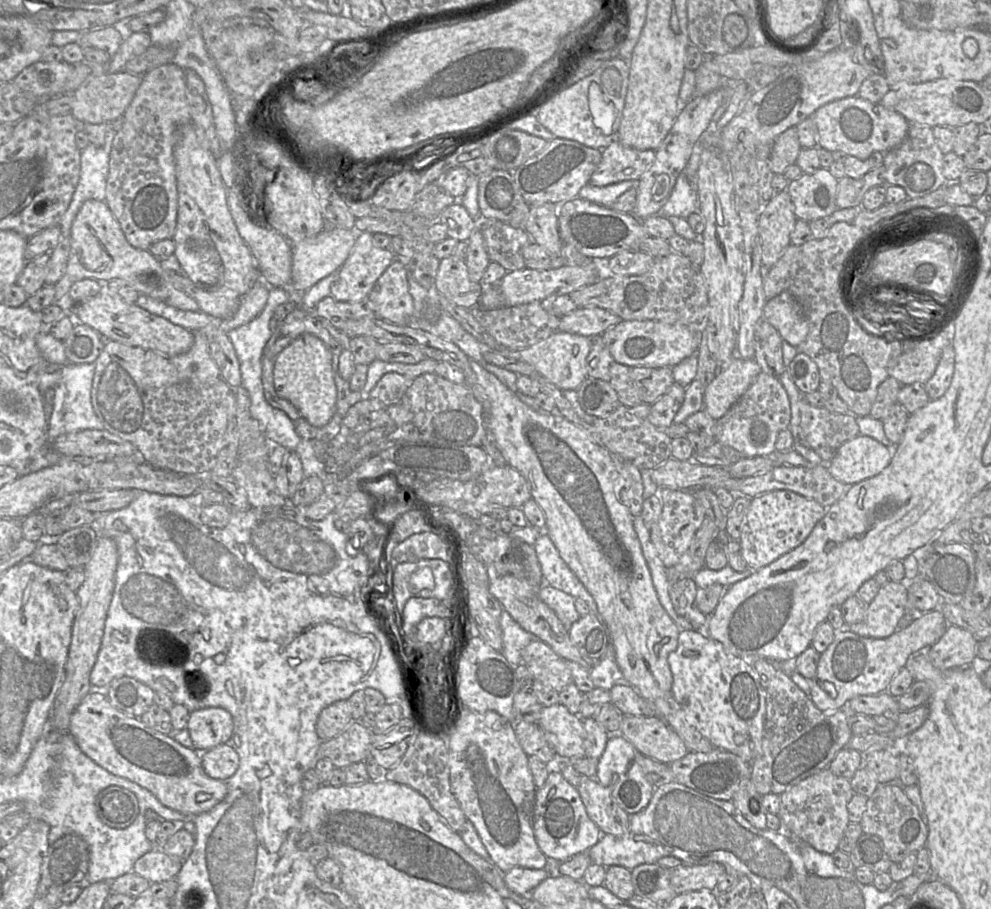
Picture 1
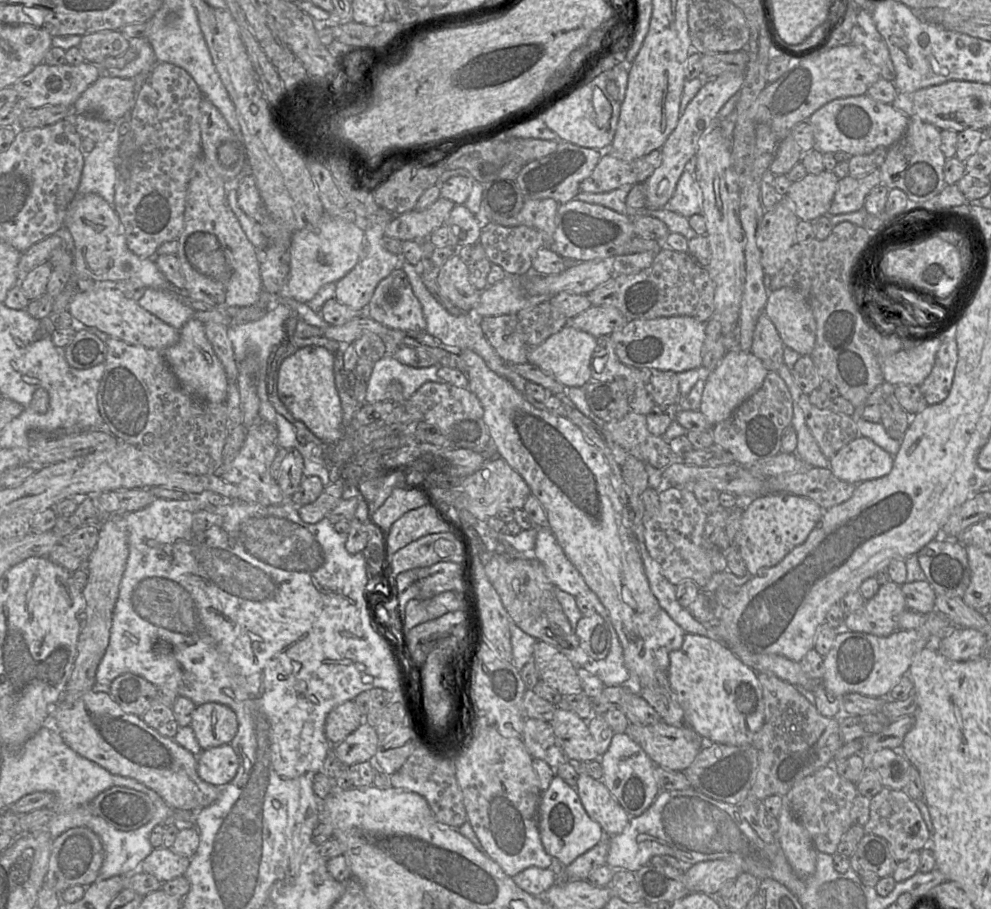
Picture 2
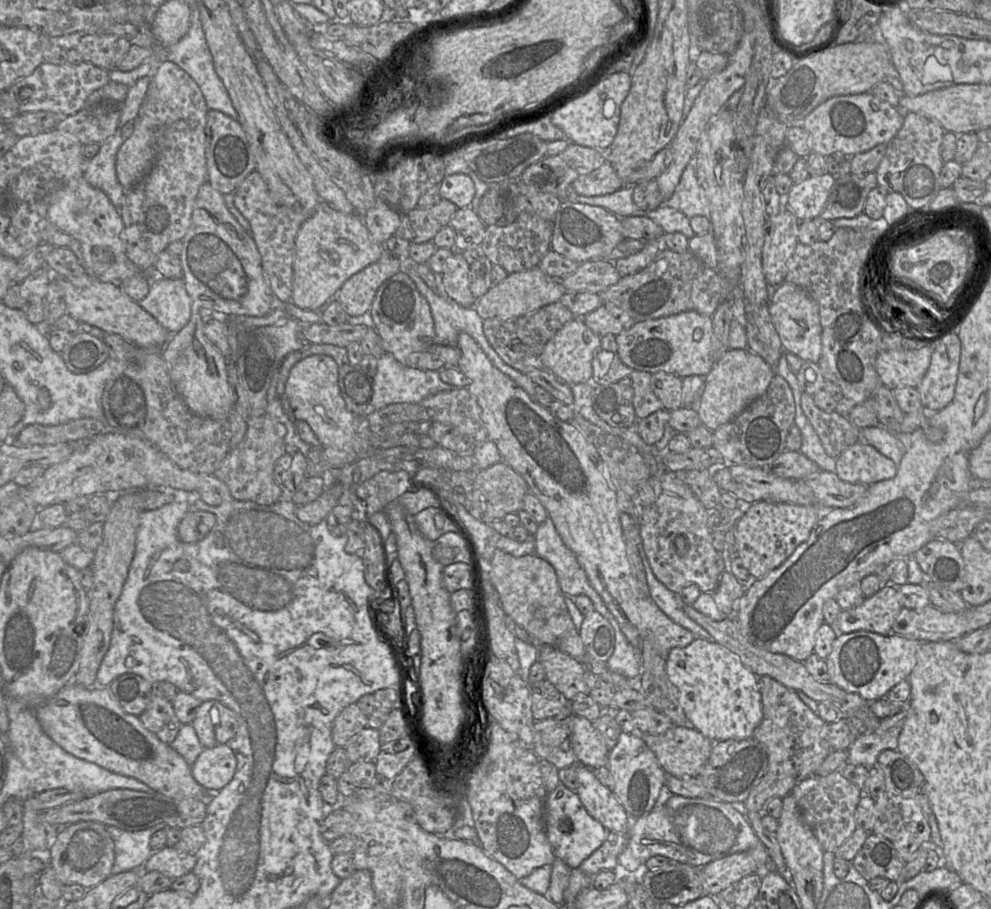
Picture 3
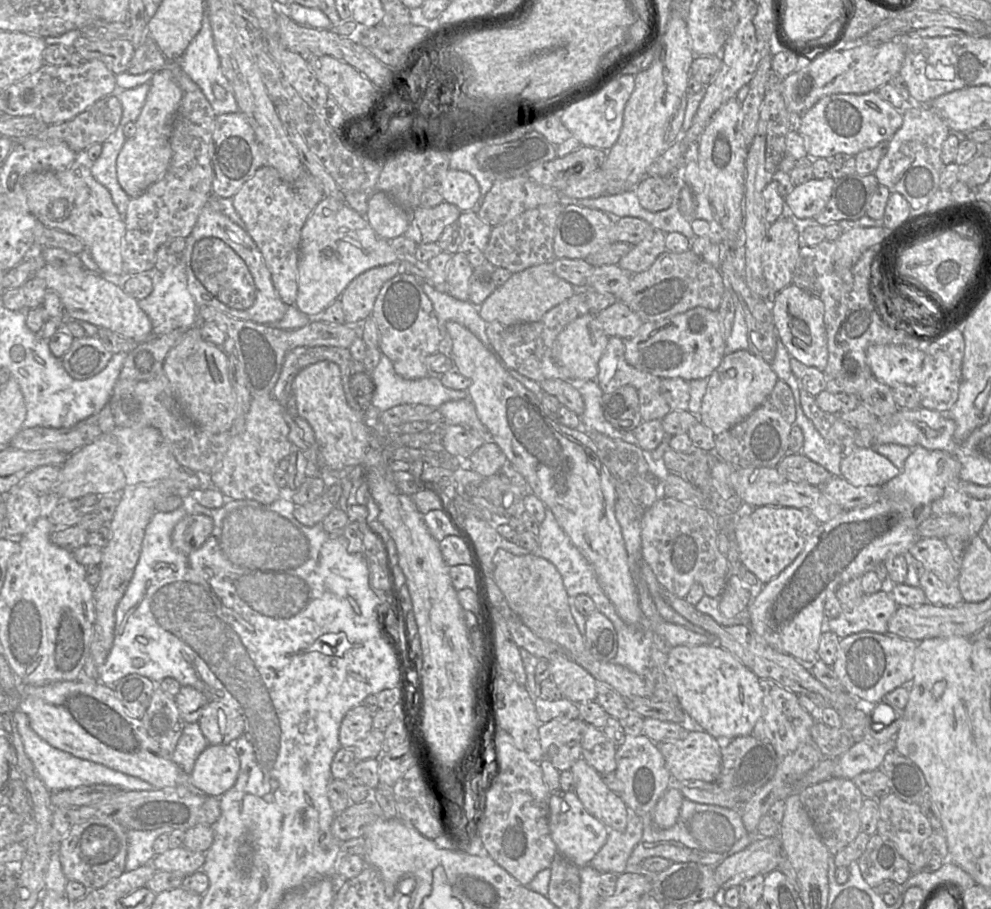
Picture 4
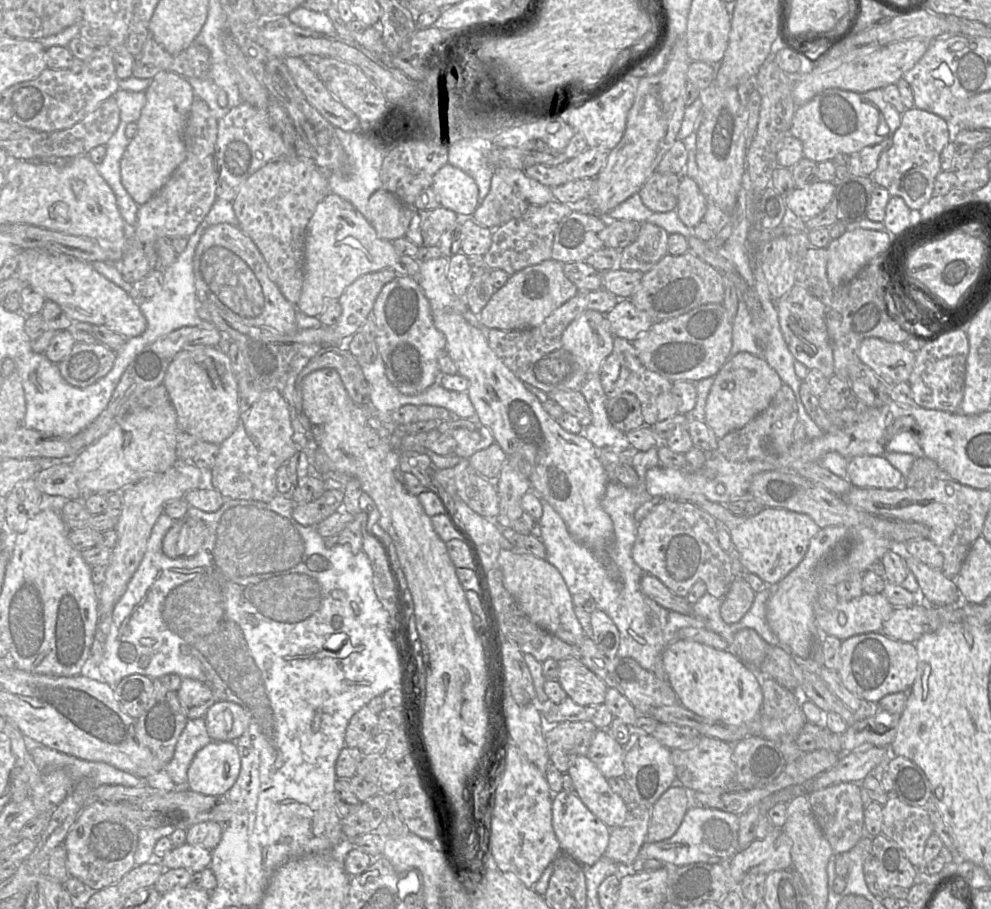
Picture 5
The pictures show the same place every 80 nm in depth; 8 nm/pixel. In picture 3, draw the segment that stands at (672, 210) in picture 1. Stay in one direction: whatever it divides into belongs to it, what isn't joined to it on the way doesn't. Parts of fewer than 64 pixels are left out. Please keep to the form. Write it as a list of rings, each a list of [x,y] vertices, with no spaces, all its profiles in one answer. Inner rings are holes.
[[[686,166],[675,192],[679,196],[679,210],[689,219],[695,216],[709,218],[709,202],[698,182],[695,166]]]

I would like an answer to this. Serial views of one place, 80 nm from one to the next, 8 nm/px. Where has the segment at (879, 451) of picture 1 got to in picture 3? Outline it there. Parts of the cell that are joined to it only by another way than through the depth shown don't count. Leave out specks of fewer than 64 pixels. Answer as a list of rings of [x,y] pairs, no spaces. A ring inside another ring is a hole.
[[[858,441],[836,458],[836,474],[848,483],[869,486],[896,476],[898,466],[872,445]]]

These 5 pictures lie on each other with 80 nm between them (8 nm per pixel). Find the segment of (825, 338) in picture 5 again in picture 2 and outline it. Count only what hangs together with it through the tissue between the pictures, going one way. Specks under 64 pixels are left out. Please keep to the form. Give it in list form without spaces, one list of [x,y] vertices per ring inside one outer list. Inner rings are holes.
[[[792,287],[770,290],[763,312],[776,327],[786,347],[800,355],[812,353],[816,340],[816,321],[800,291]]]

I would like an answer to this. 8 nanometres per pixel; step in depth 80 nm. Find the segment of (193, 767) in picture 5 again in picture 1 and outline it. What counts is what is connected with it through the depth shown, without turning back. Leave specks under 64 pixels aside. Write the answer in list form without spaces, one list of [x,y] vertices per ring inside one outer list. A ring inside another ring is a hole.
[[[226,743],[200,754],[205,773],[213,779],[227,781],[239,767],[238,753]]]

